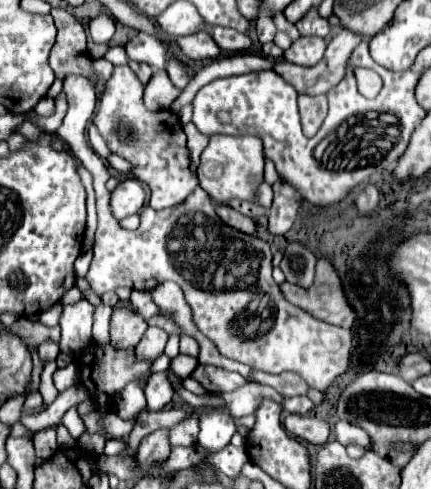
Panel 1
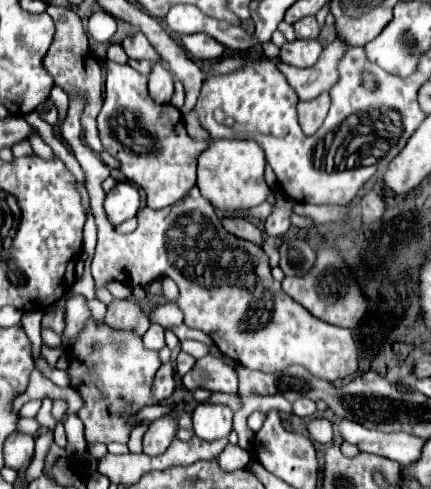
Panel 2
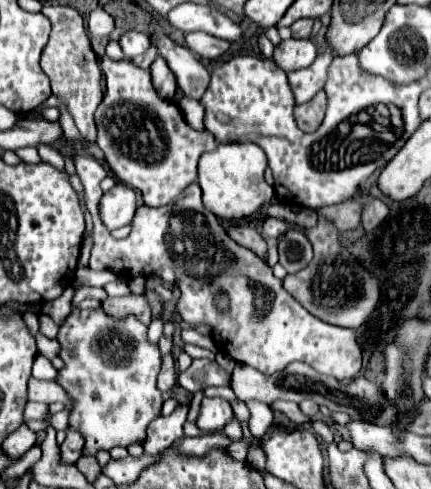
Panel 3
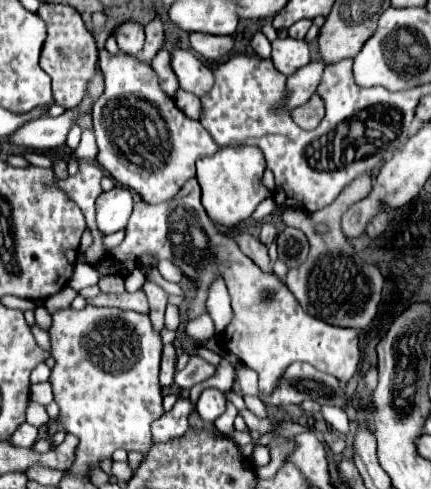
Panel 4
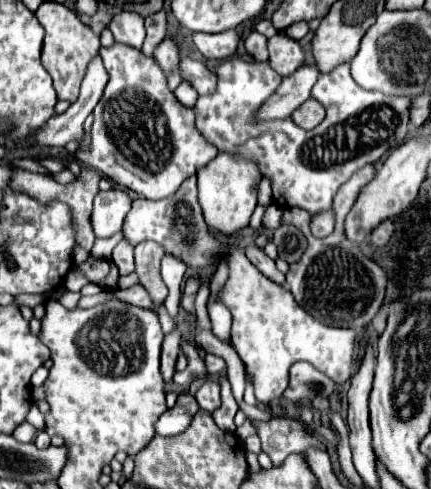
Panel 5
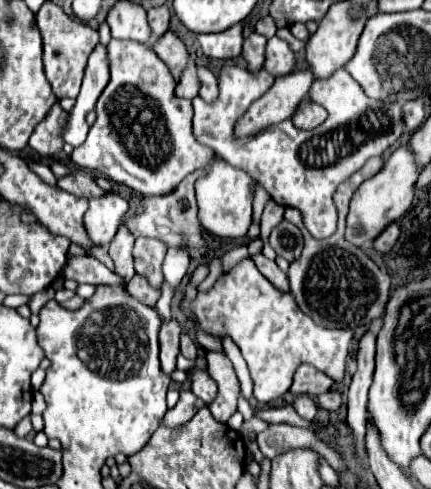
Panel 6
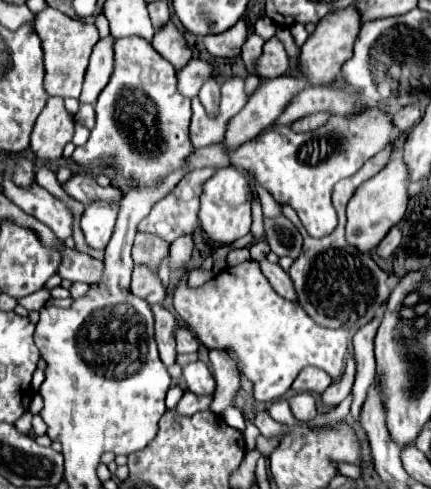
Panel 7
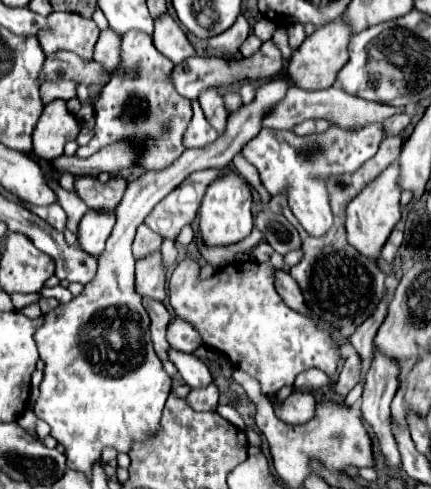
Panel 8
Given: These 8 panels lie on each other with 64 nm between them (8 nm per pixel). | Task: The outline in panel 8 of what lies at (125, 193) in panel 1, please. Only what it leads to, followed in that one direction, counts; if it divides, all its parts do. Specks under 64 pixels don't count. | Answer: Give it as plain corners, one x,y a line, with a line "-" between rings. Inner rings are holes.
90,210
78,226
78,246
92,254
98,256
104,250
104,244
114,228
116,216
108,214
108,212
94,212

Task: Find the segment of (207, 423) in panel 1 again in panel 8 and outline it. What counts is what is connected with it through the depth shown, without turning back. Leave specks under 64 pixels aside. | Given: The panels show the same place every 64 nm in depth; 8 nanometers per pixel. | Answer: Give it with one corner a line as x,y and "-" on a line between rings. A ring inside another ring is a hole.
176,348
168,350
168,360
176,366
178,374
184,378
184,382
192,388
200,388
200,386
208,386
212,382
208,366
204,360
196,358
194,354
188,352
180,352

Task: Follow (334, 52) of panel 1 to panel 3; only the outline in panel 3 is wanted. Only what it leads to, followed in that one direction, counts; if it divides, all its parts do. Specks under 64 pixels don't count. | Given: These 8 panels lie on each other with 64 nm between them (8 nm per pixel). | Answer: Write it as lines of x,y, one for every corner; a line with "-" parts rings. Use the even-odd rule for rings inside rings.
326,50
320,56
316,56
316,60
308,68
288,72
288,84
292,88
296,104
312,100
312,96
322,90
326,82
326,68
330,62
332,62
332,52

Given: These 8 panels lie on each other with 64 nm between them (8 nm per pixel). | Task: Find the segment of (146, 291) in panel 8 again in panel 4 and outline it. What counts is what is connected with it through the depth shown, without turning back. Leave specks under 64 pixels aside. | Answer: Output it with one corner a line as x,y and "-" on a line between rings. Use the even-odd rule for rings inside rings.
144,290
136,292
122,292
122,294
106,294
100,292
94,298
88,298
86,304
90,306
116,306
124,310
136,310
136,312
148,312
148,300

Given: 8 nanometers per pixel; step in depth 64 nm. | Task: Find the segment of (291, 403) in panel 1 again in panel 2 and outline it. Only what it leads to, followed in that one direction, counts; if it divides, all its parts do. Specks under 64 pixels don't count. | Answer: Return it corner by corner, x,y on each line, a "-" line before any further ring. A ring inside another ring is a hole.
300,398
294,402
294,414
300,416
300,418
306,418
306,416
314,416
316,414
316,404
308,398

